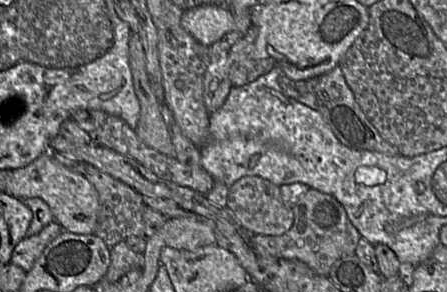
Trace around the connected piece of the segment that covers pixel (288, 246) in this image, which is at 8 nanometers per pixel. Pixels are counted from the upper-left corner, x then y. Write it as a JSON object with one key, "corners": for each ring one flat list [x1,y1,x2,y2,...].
{"corners":[[309,189,291,209,294,221,290,230,280,236,248,235,251,249,260,245,271,256,299,260,322,276,329,276,330,269,339,259,354,255,361,235,348,219,344,207,333,196]]}

